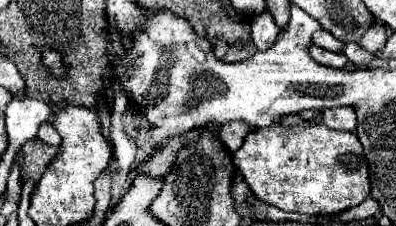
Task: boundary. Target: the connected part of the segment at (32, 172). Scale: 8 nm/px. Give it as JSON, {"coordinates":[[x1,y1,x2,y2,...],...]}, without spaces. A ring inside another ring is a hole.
{"coordinates":[[33,139,21,147,21,153,23,153,21,177,39,181,45,167,49,165,49,161,59,153,59,147,51,147,47,143,43,143,41,139]]}

